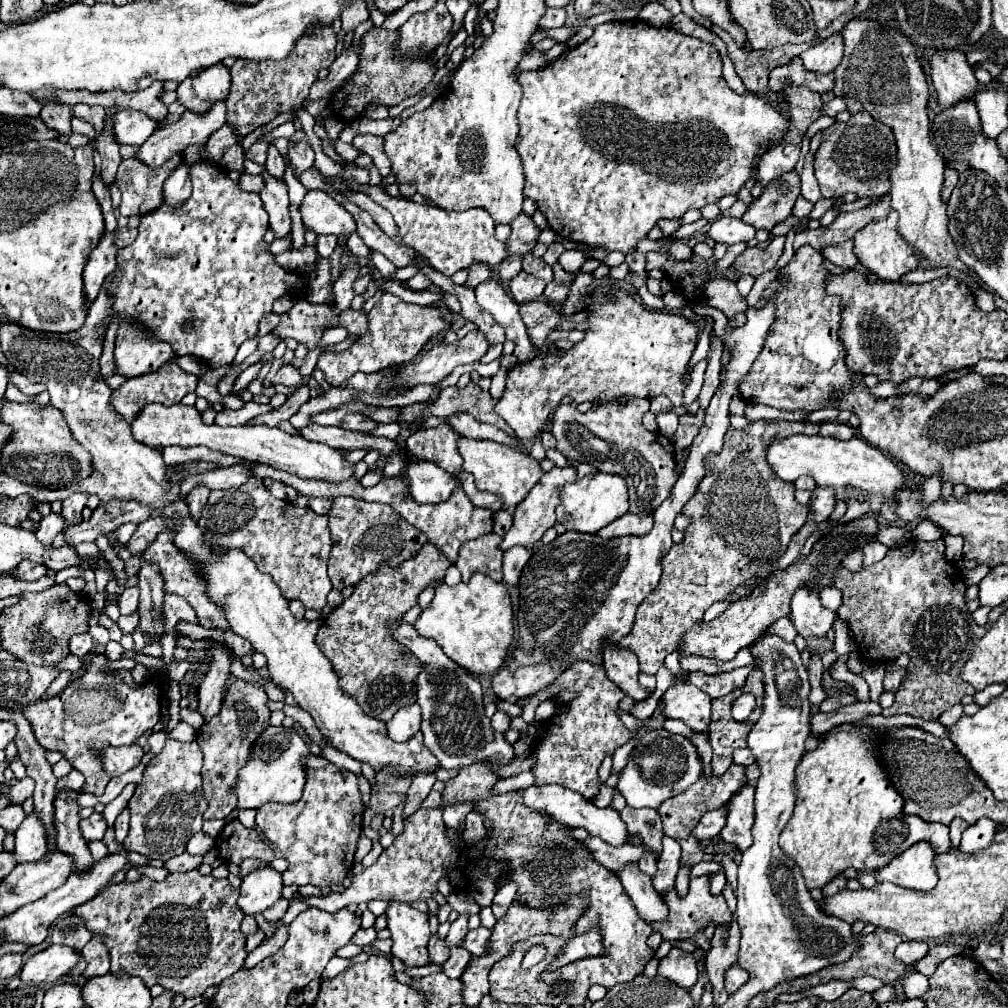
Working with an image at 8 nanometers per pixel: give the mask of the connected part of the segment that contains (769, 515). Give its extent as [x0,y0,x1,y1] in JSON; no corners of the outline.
[618,420,818,675]

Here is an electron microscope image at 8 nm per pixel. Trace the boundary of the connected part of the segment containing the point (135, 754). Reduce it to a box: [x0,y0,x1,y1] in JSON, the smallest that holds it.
[102,744,144,778]

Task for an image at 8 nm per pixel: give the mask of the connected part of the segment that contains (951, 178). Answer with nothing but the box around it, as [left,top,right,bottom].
[941,168,958,202]

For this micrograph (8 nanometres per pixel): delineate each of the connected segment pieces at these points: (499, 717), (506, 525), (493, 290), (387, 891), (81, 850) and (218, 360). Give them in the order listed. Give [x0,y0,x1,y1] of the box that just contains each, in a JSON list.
[[492,710,510,732],[493,510,513,536],[474,280,536,362],[306,764,652,1006],[54,788,92,870],[110,160,308,368]]

